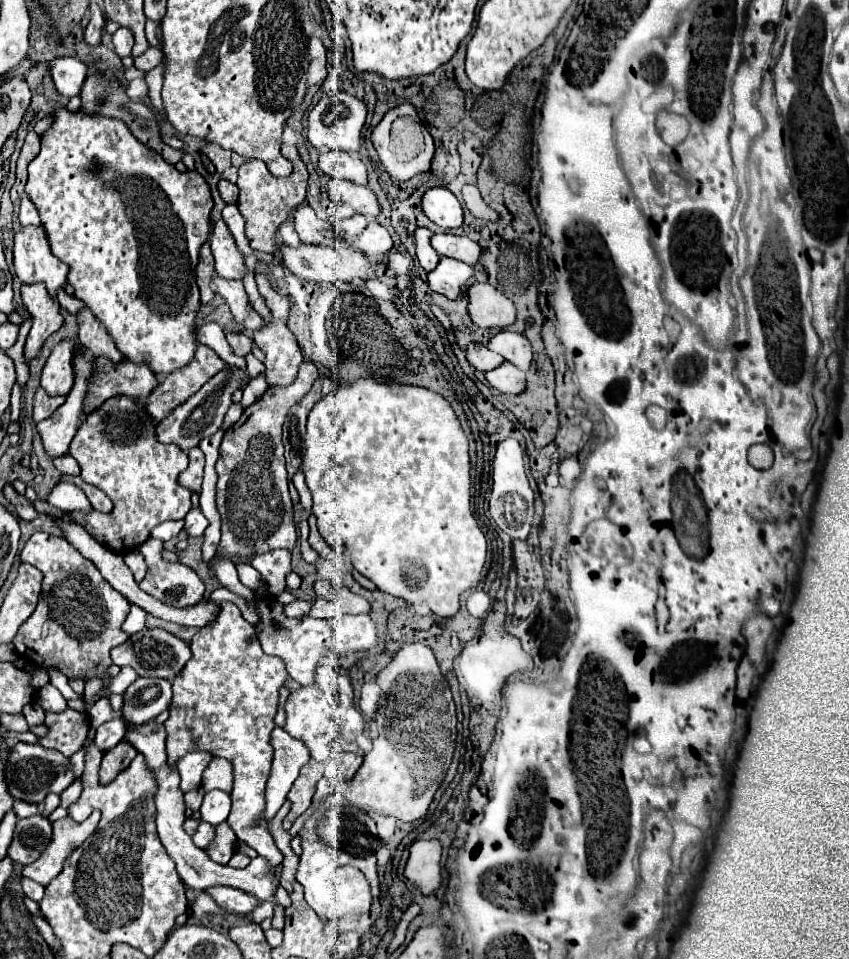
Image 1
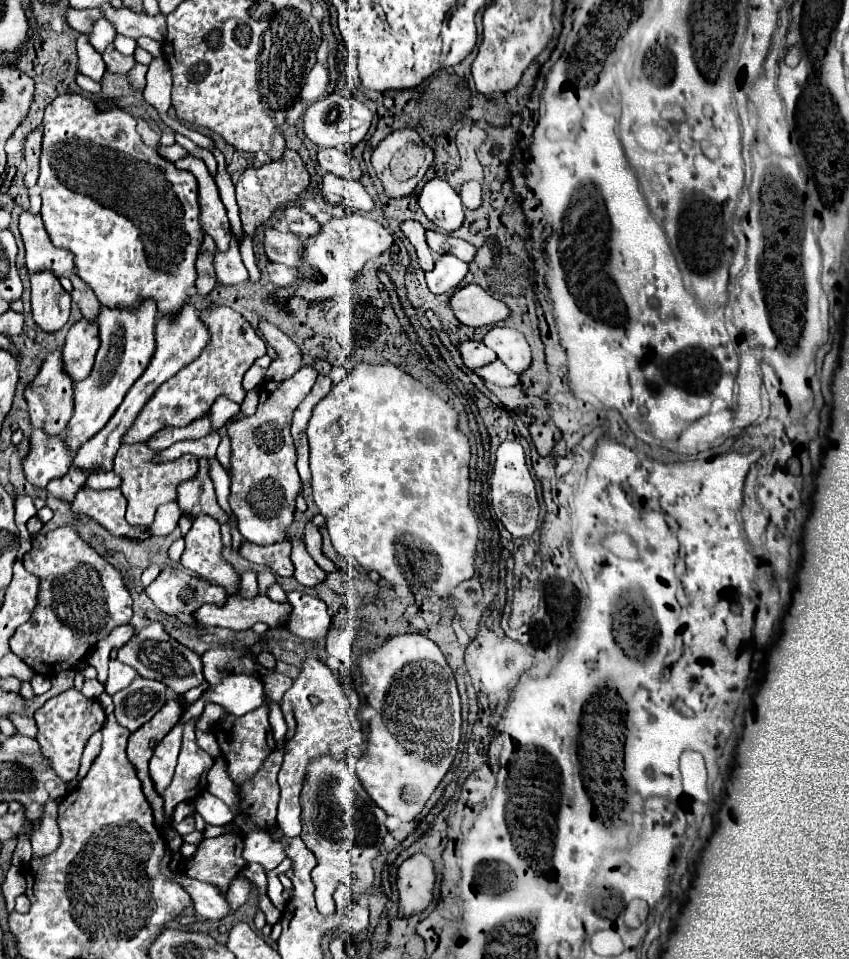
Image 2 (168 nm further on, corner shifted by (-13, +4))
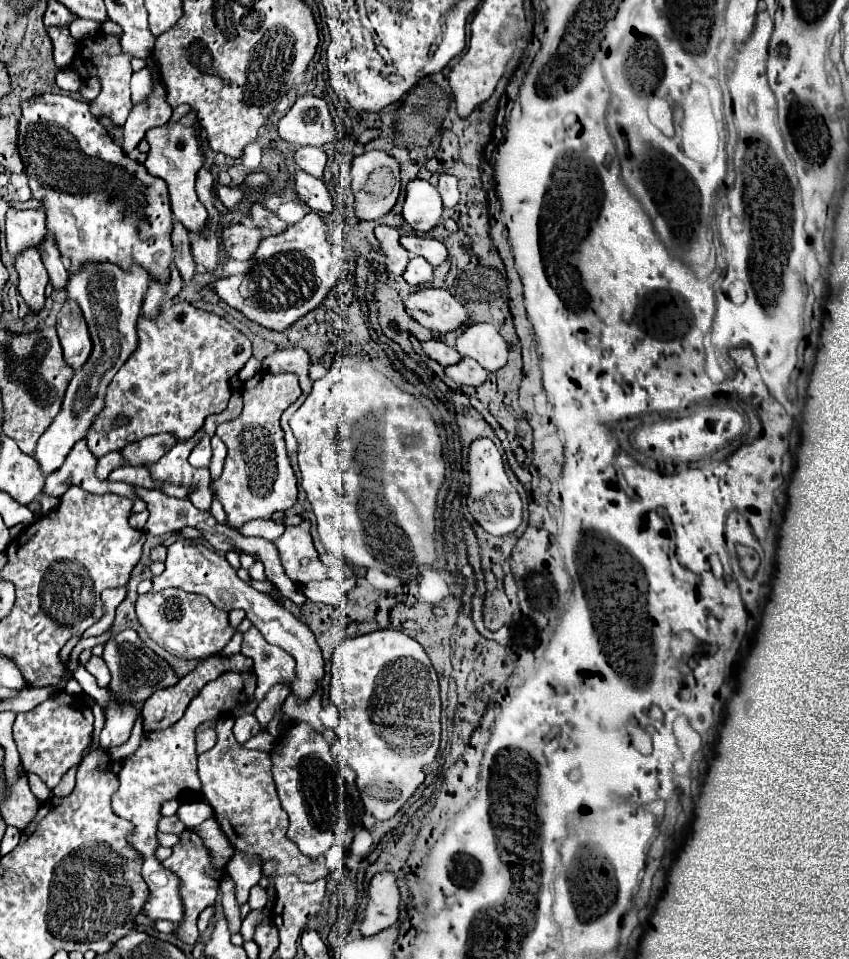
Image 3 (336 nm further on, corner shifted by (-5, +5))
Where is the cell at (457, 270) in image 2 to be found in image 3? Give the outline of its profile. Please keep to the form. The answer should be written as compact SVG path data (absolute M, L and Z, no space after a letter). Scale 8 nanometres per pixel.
M413 257L407 263L407 271L405 271L405 277L403 279L409 285L413 285L413 287L425 285L425 283L429 283L433 279L433 267L423 257Z

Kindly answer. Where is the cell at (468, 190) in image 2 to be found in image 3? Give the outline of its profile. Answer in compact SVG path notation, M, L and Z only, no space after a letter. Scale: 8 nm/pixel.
M441 173L439 175L439 183L437 183L437 191L443 199L443 207L455 207L459 201L459 187L457 187L457 179L453 175Z

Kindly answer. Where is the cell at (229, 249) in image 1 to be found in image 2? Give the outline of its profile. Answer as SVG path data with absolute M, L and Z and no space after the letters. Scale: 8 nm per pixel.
M187 156L183 160L177 160L175 166L181 168L181 170L189 170L197 178L203 230L209 236L215 238L215 244L217 244L219 252L227 252L233 234L231 234L227 210L225 210L225 206L223 206L223 202L219 198L215 178L211 176L211 172L207 172L205 162L201 158L195 158L195 156Z

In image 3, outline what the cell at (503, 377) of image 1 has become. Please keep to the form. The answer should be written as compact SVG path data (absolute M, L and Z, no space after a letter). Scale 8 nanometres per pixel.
M463 357L459 363L451 365L451 367L445 367L445 375L451 377L455 383L459 385L471 385L471 387L479 387L485 377L487 377L487 371L475 363L473 359L469 357Z

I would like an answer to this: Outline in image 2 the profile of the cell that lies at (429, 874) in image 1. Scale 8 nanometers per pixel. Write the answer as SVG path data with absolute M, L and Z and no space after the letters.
M415 854L407 858L397 870L397 888L401 914L411 916L425 910L433 902L435 886L435 866L433 860L425 854Z

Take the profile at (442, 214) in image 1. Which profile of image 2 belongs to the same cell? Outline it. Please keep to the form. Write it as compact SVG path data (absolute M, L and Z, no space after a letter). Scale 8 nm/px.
M433 178L423 186L419 196L419 206L425 212L425 216L445 232L461 228L465 220L461 196L443 178Z

